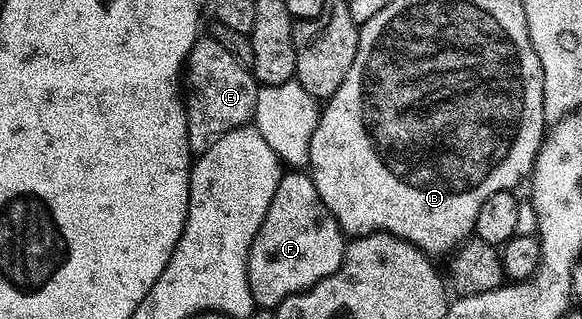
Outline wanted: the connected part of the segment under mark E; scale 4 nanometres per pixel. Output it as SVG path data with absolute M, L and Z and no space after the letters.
M196 38L187 55L181 87L187 108L187 144L192 152L202 153L225 133L248 126L253 120L259 91L255 76L244 63L237 61L233 53L229 53L229 49L225 49L225 45L213 38Z

